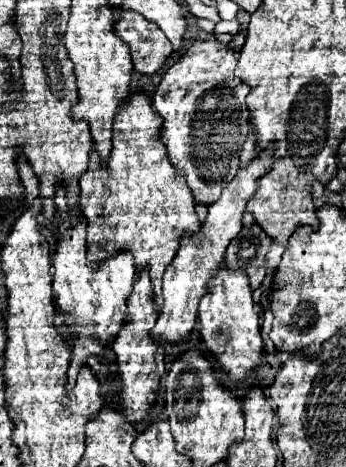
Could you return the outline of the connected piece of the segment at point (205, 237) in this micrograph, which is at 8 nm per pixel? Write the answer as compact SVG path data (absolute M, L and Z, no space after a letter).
M258 150L258 156L252 158L246 166L242 166L238 174L230 180L230 184L226 184L226 190L222 190L222 198L218 198L218 202L212 202L208 206L208 216L200 226L200 230L182 236L180 248L164 272L162 280L164 302L162 302L162 312L158 314L158 320L152 330L154 338L162 338L166 342L178 342L190 334L198 316L198 302L202 294L208 292L208 280L216 270L218 262L222 262L230 240L238 236L238 232L242 230L242 214L246 210L246 202L256 192L258 178L262 178L266 170L270 170L270 150Z

